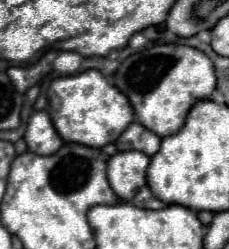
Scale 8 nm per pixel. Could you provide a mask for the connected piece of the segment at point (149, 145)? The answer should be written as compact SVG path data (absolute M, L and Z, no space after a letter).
M132 122L132 126L128 126L128 130L124 130L124 134L116 140L118 150L140 150L148 156L154 156L156 150L160 148L160 136L156 136L152 130L148 130L146 126Z

